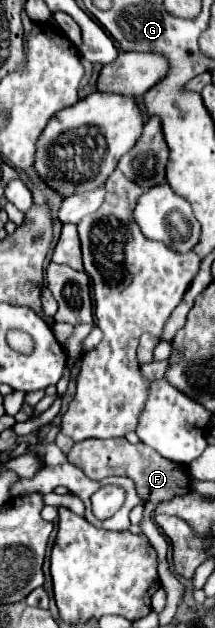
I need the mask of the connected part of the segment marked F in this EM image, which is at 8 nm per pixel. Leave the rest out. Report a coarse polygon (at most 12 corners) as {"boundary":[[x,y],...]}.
{"boundary":[[84,439],[70,463],[94,481],[130,477],[144,503],[190,489],[188,467],[144,443]]}

